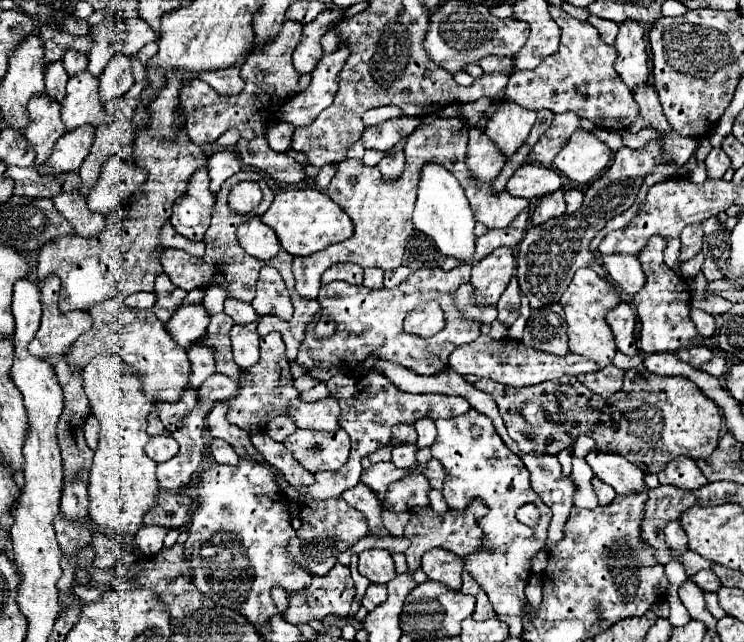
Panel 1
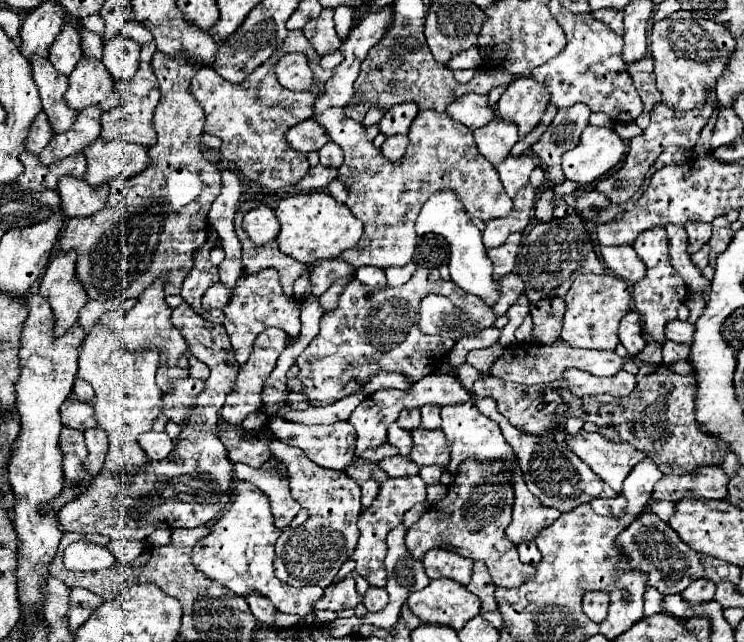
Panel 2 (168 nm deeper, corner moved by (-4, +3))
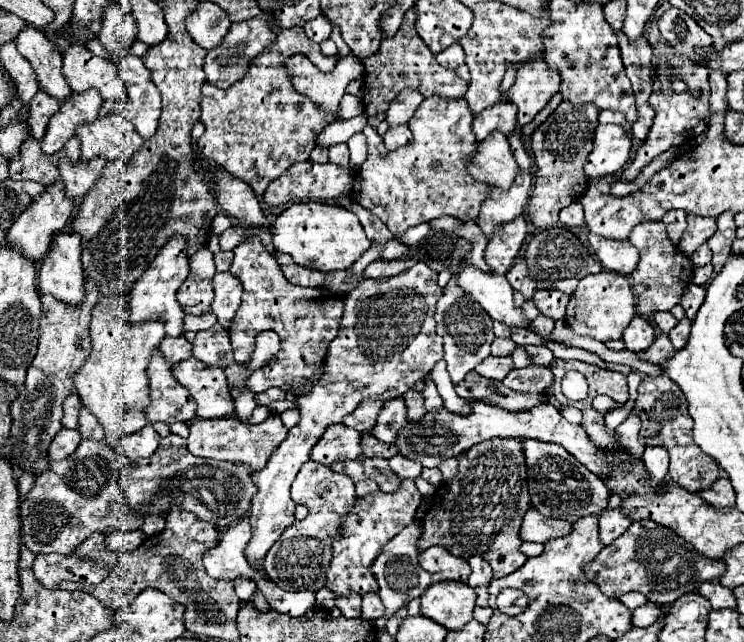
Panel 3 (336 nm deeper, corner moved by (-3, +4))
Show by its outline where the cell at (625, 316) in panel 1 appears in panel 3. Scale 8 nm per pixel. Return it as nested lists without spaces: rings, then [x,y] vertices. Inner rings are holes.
[[[636,316],[630,322],[630,326],[624,330],[622,340],[628,350],[642,352],[642,350],[648,350],[652,346],[652,342],[656,340],[656,330],[648,320],[644,320],[642,316]]]

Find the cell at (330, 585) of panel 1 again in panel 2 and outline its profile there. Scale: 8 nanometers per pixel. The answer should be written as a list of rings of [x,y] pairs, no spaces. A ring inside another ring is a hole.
[[[345,577],[337,583],[331,583],[329,587],[323,589],[323,597],[313,605],[313,609],[331,609],[331,611],[341,611],[347,607],[355,607],[361,603],[361,597],[355,591],[355,581],[353,577]]]

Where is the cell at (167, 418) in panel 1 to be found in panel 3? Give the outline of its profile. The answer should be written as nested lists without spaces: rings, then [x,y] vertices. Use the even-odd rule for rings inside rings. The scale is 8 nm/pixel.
[[[180,334],[176,338],[164,336],[164,340],[160,342],[160,352],[170,364],[176,364],[176,362],[192,356],[192,346],[190,346],[190,342],[186,340],[184,334]]]

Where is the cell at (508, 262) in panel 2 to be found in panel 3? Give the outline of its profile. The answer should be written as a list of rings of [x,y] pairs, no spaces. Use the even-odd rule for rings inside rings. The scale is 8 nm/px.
[[[518,216],[512,222],[496,228],[486,246],[486,262],[494,270],[494,274],[506,274],[512,268],[526,234],[528,228],[524,216]]]

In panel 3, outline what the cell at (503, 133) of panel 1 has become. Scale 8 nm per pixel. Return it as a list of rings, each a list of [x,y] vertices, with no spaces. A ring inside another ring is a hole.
[[[542,54],[518,66],[516,82],[506,96],[518,106],[520,126],[530,122],[546,106],[546,102],[560,90],[560,82],[562,78],[558,70],[552,70]]]

